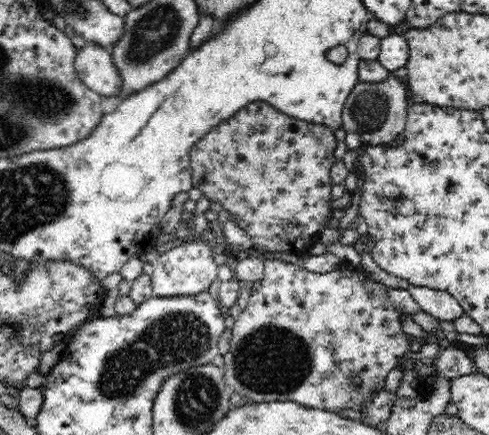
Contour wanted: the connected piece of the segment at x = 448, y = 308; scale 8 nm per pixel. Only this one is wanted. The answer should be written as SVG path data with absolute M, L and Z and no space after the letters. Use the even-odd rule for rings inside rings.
M409 285L407 289L419 308L440 321L455 321L463 314L459 301L446 291L438 291L422 286Z

